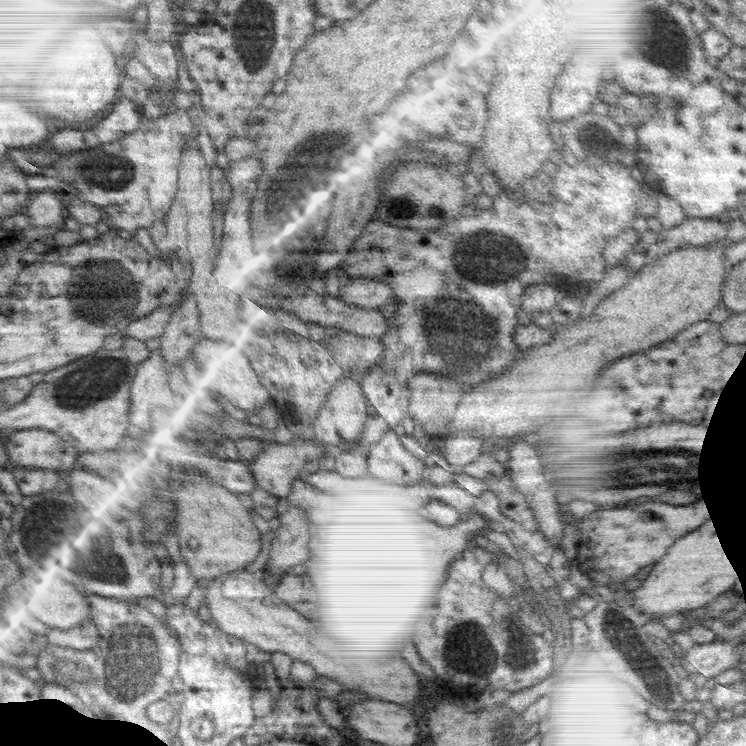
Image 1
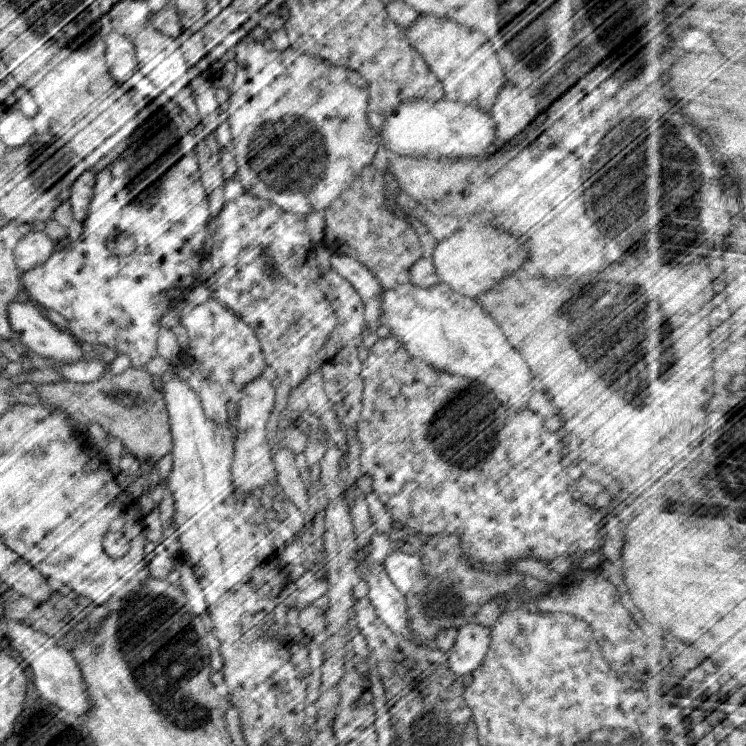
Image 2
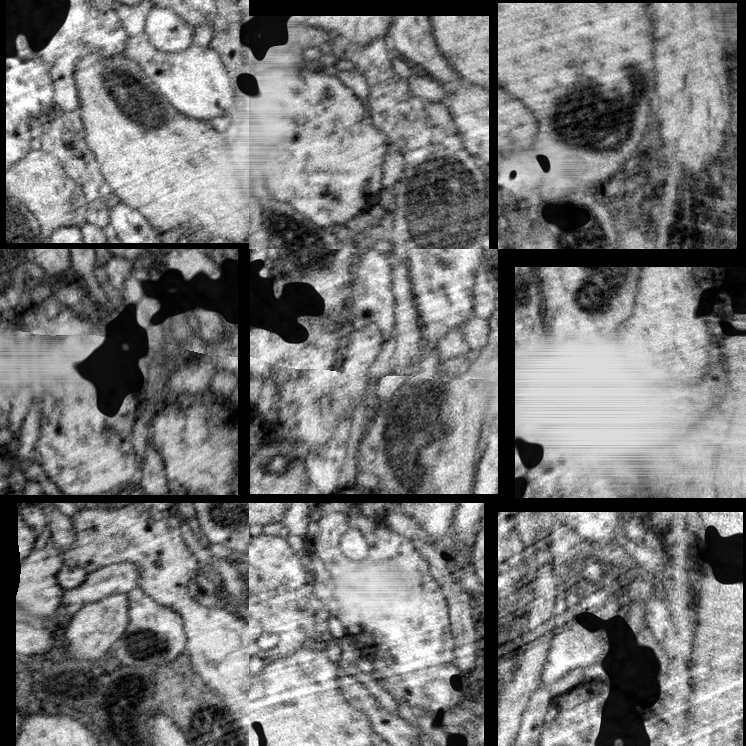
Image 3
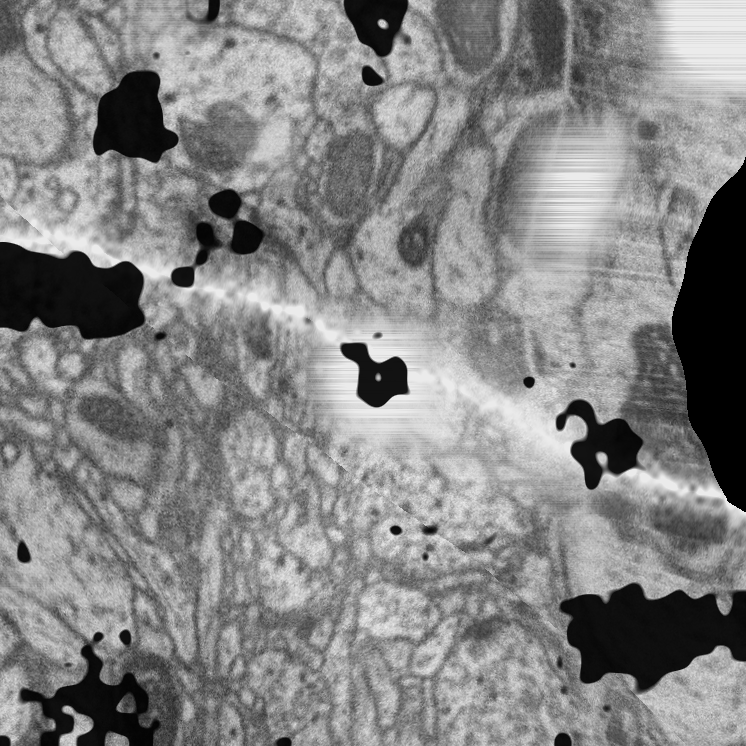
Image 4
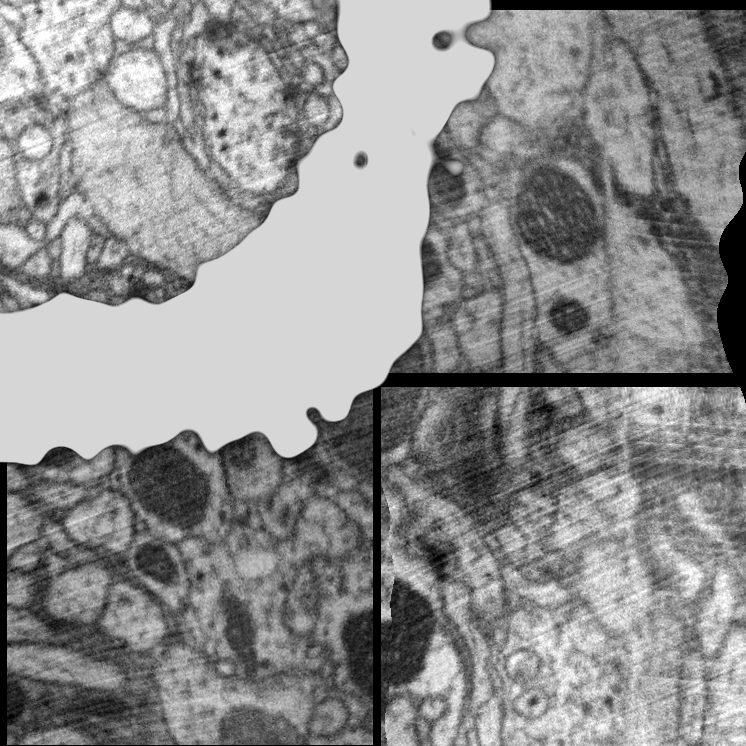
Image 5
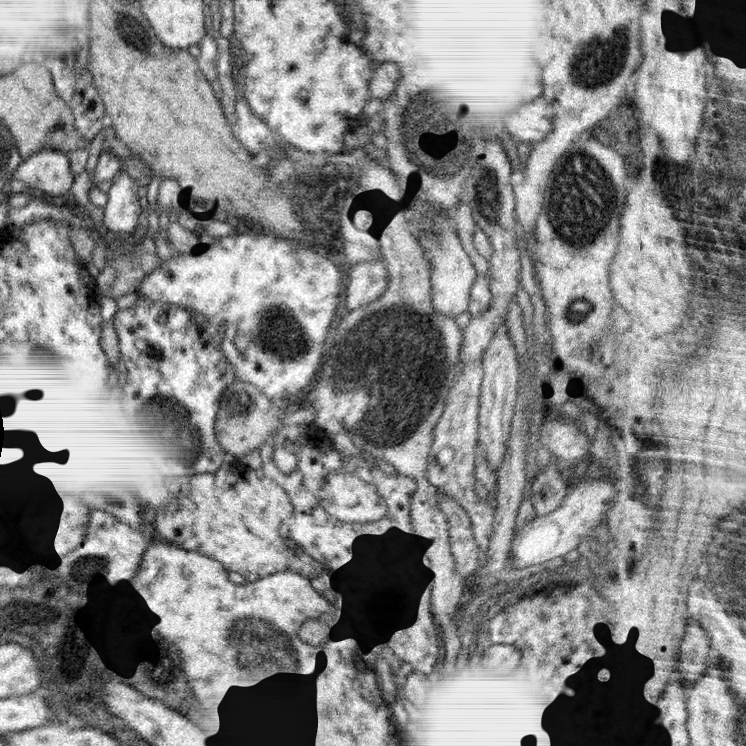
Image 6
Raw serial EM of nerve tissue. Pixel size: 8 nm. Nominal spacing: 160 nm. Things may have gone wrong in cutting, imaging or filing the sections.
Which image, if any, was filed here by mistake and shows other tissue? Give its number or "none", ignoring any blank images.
1

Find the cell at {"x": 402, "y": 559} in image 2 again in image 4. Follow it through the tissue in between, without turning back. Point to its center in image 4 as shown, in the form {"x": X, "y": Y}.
{"x": 394, "y": 612}

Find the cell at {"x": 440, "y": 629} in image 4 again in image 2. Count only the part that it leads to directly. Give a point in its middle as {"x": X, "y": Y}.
{"x": 473, "y": 642}

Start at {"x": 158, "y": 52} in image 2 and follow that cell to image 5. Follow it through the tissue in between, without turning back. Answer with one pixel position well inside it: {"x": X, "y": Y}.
{"x": 139, "y": 78}

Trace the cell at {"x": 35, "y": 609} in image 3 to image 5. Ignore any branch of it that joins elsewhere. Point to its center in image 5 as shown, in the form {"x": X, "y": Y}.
{"x": 13, "y": 522}

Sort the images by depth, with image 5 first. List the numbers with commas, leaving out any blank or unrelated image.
5, 6, 3, 4, 2

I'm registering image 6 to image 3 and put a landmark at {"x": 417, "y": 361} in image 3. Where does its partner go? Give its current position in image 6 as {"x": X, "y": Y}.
{"x": 405, "y": 316}

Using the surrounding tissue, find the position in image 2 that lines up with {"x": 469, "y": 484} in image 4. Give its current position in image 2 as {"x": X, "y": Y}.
{"x": 547, "y": 488}

